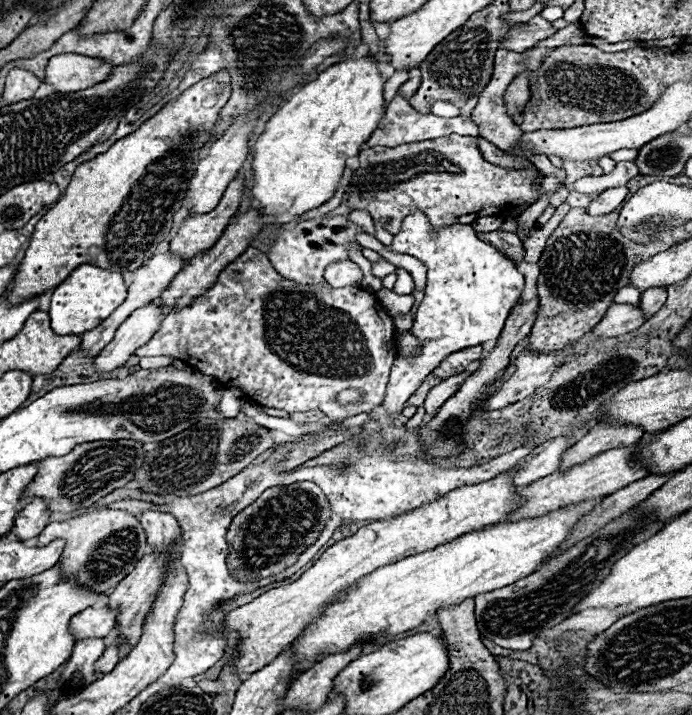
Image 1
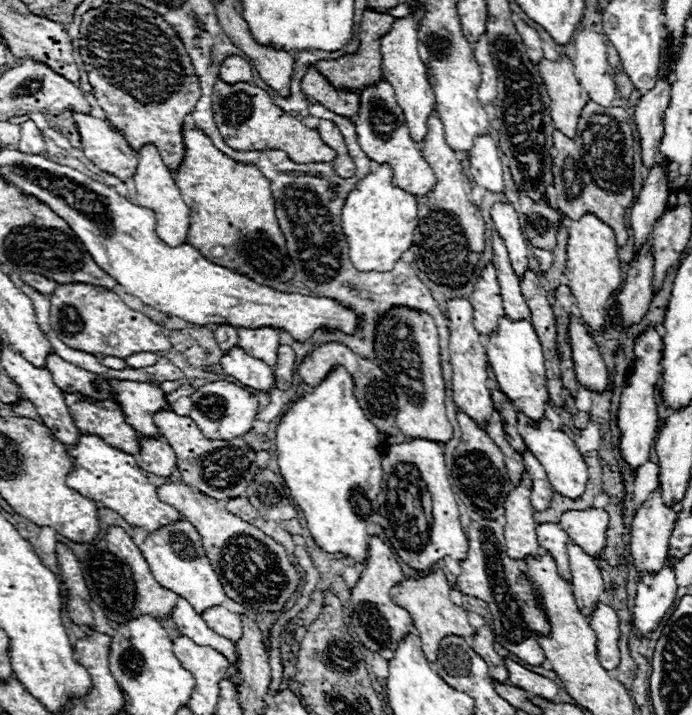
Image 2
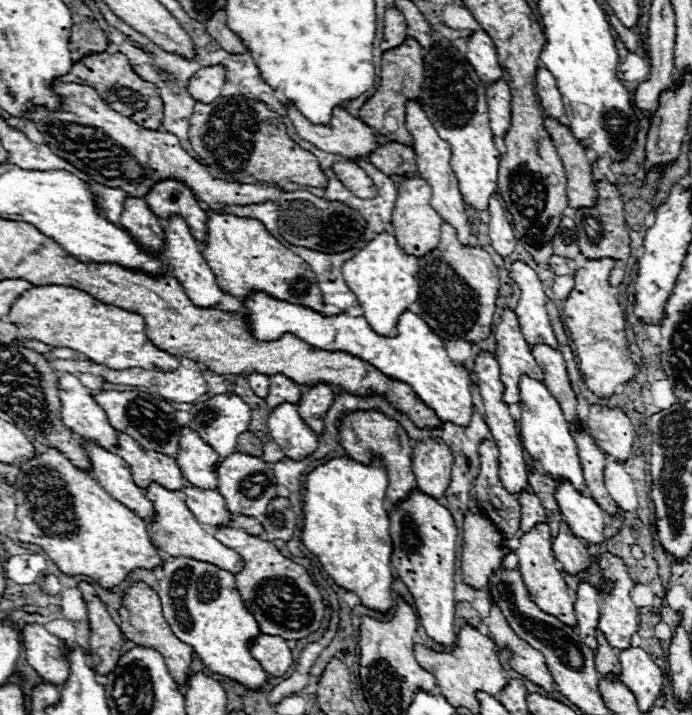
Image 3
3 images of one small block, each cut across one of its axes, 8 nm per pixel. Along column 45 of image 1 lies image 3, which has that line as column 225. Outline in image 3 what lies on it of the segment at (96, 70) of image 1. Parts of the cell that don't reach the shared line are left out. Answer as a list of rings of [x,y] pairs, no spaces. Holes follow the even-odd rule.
[[[208,66],[198,70],[186,84],[188,94],[196,100],[196,102],[204,102],[210,104],[220,96],[220,90],[224,86],[226,78],[224,78],[224,68],[220,66]]]

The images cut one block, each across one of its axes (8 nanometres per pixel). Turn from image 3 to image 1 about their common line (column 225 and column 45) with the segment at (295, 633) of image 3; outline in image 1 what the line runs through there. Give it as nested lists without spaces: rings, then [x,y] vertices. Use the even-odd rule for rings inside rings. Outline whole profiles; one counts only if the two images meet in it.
[[[94,510],[82,516],[68,518],[64,522],[50,522],[38,536],[38,544],[48,544],[48,540],[56,540],[56,536],[64,536],[66,548],[60,558],[60,568],[64,568],[66,578],[76,578],[80,584],[90,586],[96,592],[108,592],[116,586],[132,568],[136,560],[146,554],[146,536],[144,528],[136,516],[124,510]]]

